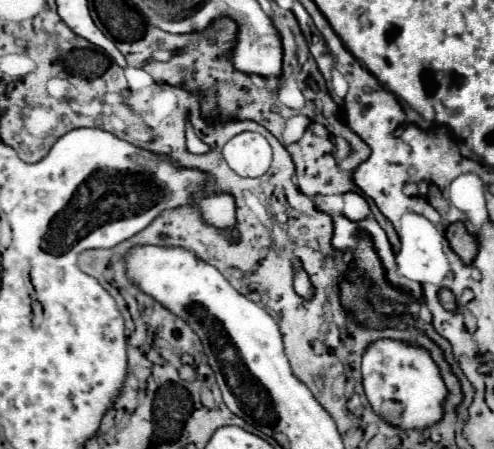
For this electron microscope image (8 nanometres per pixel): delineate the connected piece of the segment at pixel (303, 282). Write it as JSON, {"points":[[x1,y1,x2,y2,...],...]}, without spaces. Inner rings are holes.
{"points":[[294,266,294,290,296,290,296,294,304,294,304,296,314,294,314,286,310,282,310,276,306,274,306,270,302,266]]}

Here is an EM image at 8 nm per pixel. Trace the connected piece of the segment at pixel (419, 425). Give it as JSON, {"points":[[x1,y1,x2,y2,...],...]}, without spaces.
{"points":[[392,338,370,342,362,356,362,378,374,414,388,424,402,430,422,430,442,420,448,388,428,350]]}

